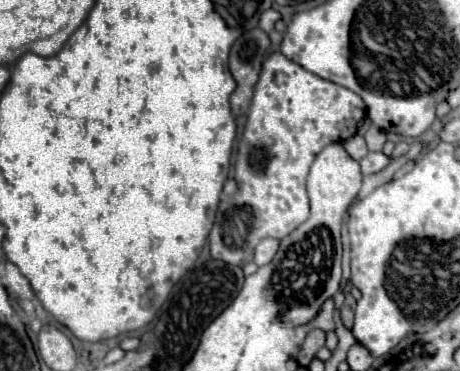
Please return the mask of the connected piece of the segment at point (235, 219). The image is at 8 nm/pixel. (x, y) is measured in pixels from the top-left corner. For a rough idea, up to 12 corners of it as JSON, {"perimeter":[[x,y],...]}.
{"perimeter":[[281,52],[263,70],[211,256],[245,266],[309,216],[317,152],[365,102]]}

